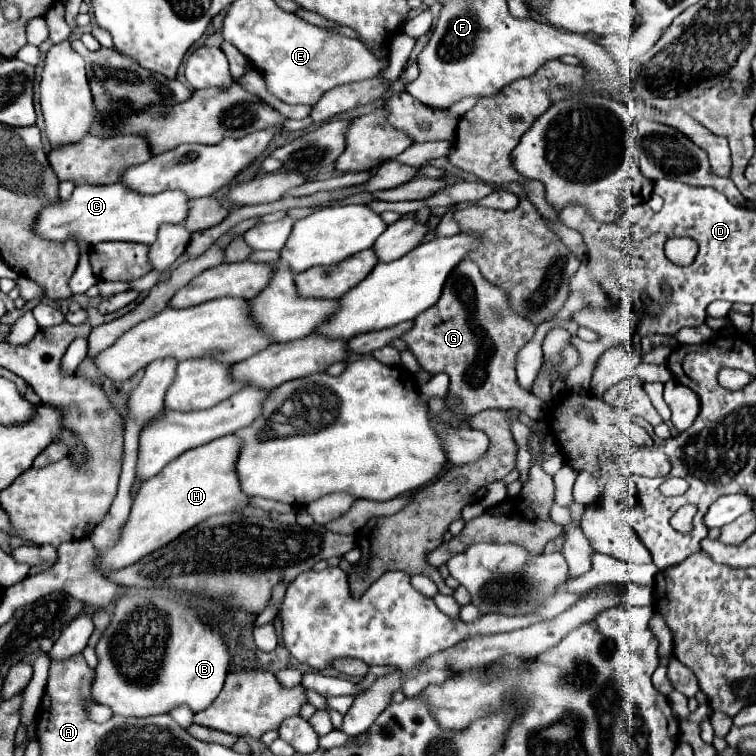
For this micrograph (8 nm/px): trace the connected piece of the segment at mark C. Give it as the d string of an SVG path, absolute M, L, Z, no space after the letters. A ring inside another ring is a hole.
M125 184L111 186L77 186L69 202L61 200L53 206L41 210L37 218L37 232L45 240L65 242L67 238L85 240L87 244L109 242L109 240L125 240L125 242L141 242L151 246L157 238L157 230L161 224L183 224L189 212L191 198L179 190L167 190L155 196L139 196L125 188Z

